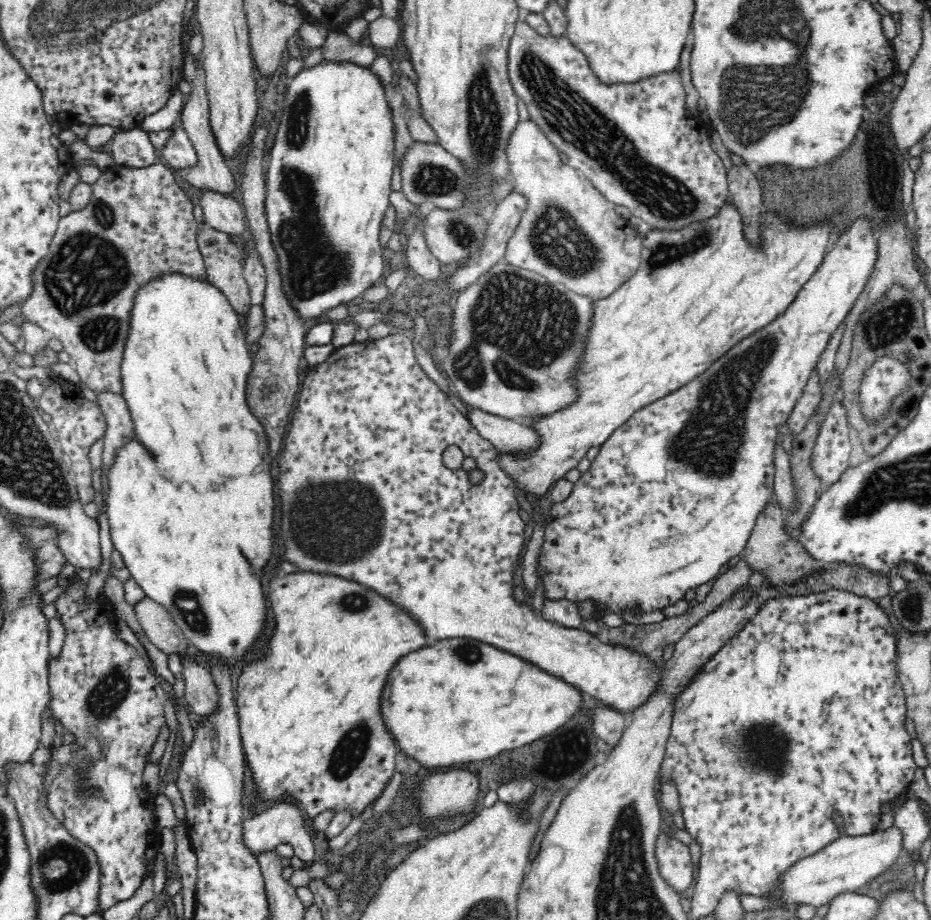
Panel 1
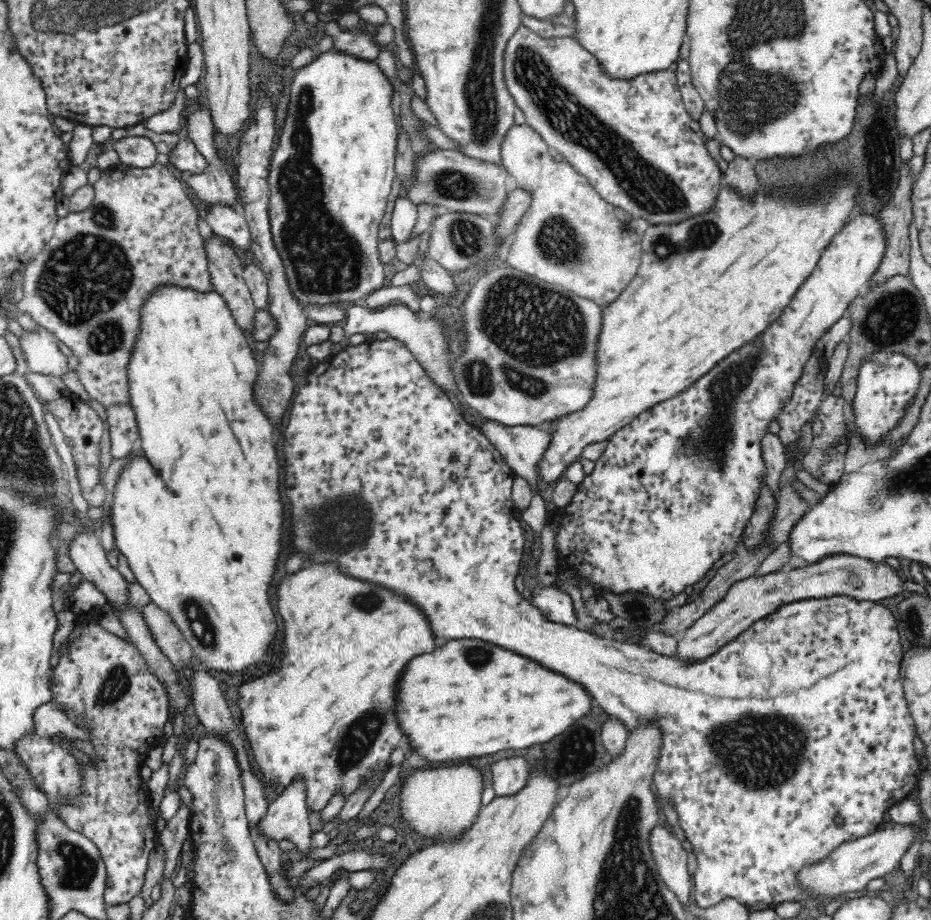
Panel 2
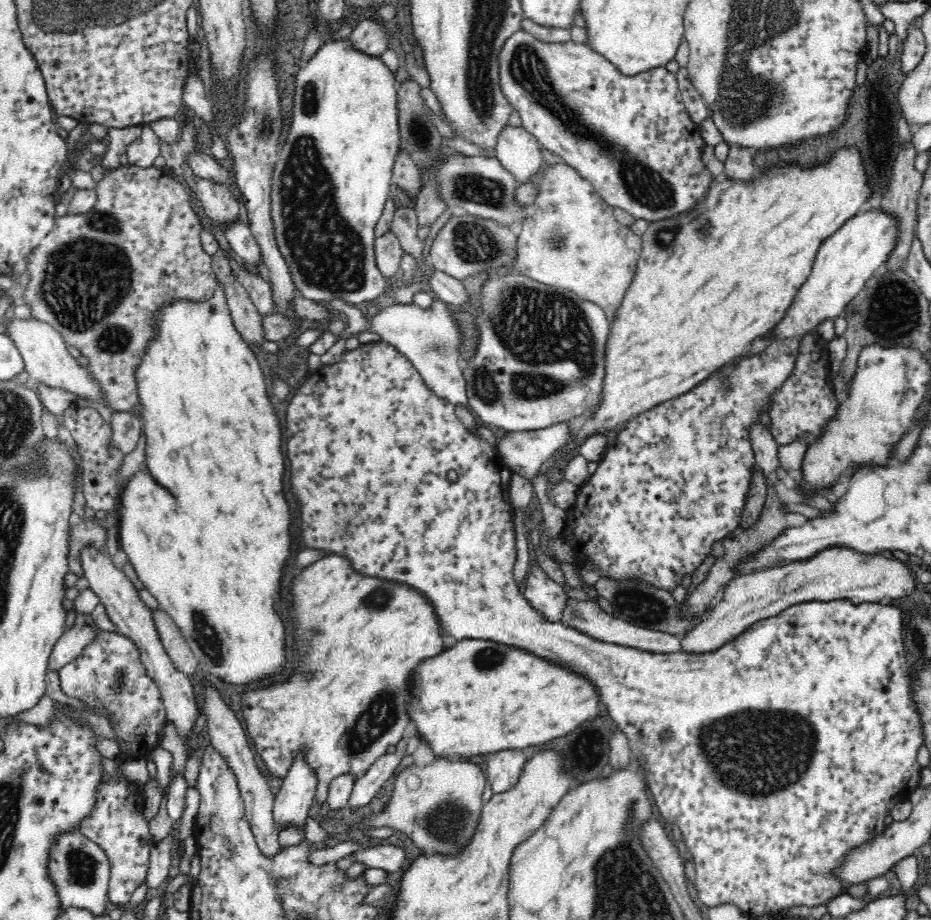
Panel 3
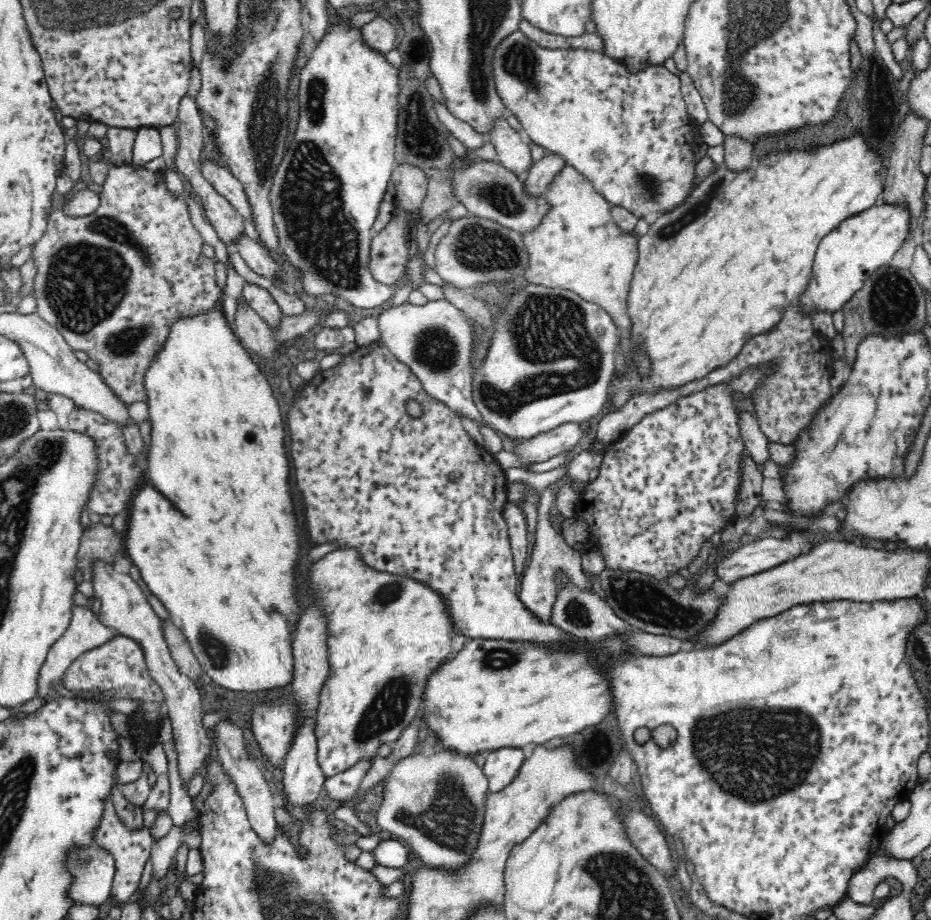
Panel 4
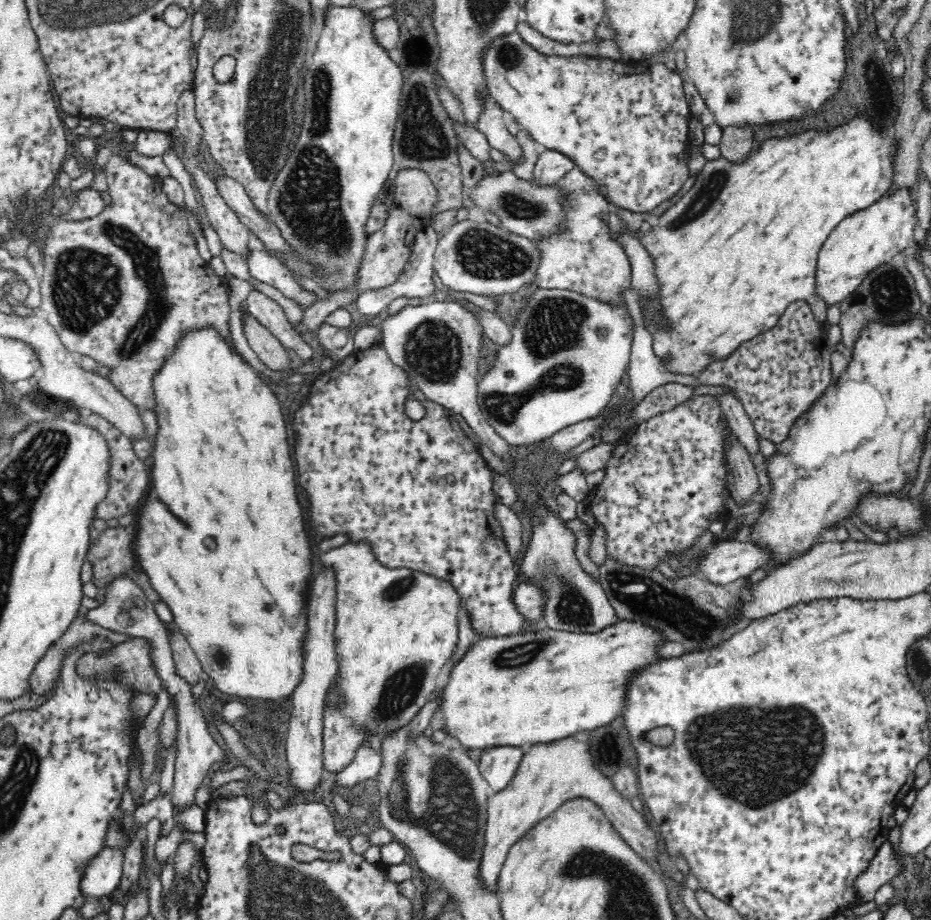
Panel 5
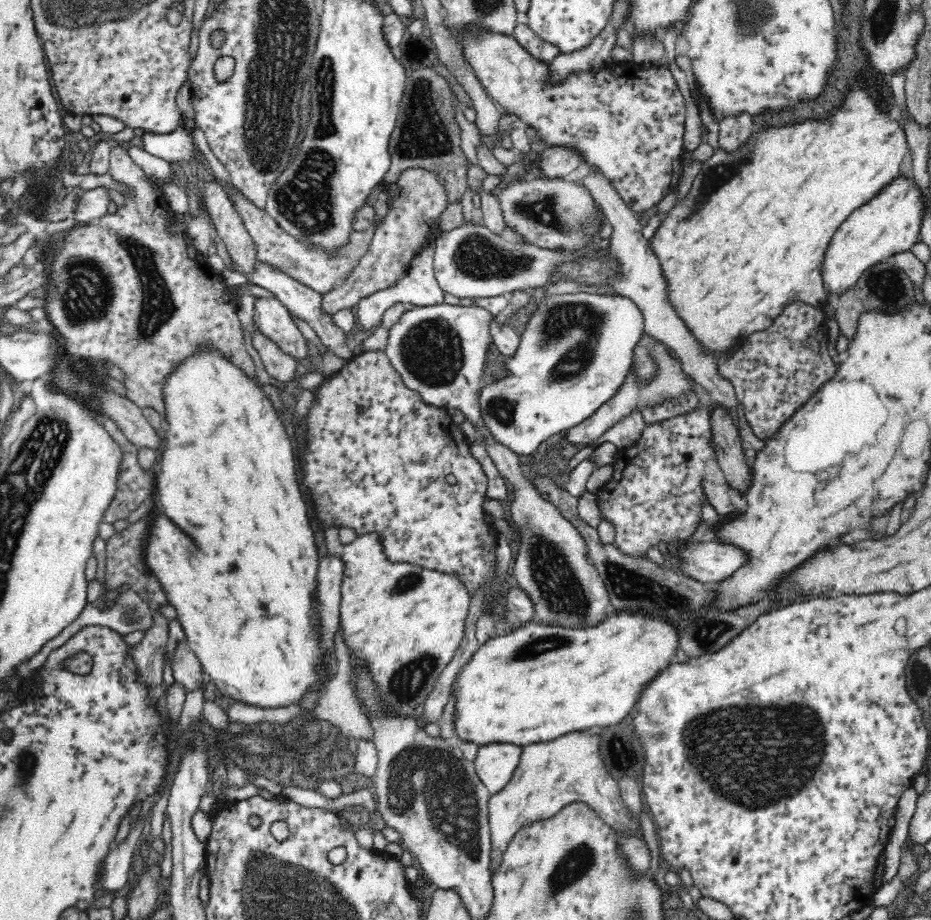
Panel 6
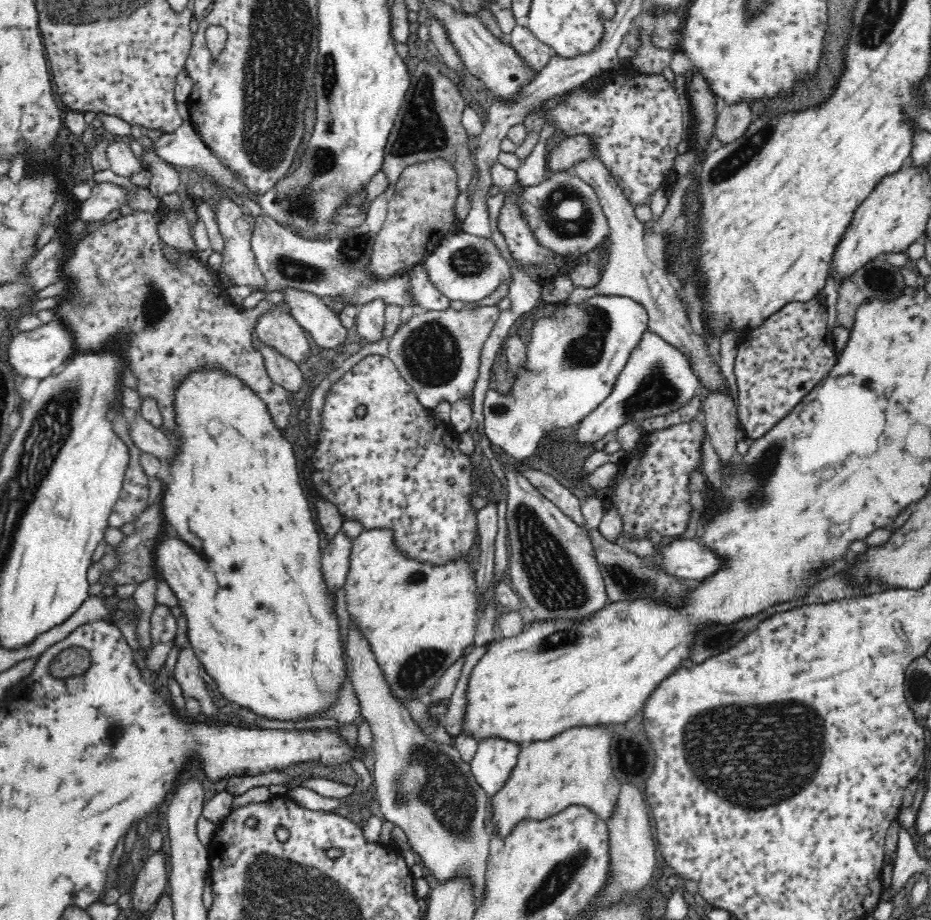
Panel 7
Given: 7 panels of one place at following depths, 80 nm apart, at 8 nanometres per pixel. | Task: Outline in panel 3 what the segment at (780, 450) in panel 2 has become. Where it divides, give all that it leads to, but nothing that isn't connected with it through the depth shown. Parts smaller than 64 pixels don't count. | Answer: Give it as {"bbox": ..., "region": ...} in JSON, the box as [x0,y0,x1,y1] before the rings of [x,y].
{"bbox":[748,421,780,478],"region":[[[754,421],[748,427],[748,438],[752,447],[756,467],[768,478],[780,468],[776,452],[779,444],[775,442],[767,429],[759,421]]]}

